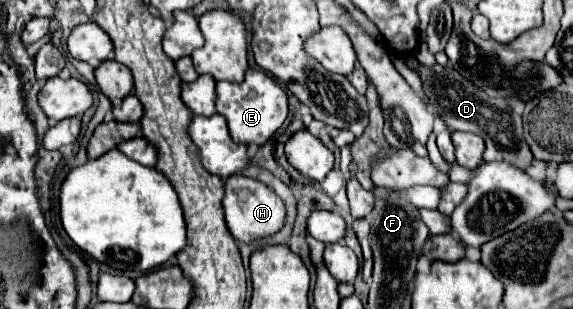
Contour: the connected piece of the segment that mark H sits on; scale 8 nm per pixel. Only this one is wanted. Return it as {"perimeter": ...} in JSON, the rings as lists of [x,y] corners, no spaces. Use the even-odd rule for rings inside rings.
{"perimeter":[[[233,174],[225,180],[225,198],[223,198],[223,210],[225,210],[225,222],[229,232],[233,234],[235,240],[239,242],[253,242],[257,238],[265,238],[275,234],[285,220],[285,206],[281,202],[281,198],[263,182],[247,178],[243,174]],[[237,190],[249,190],[249,196],[245,200],[239,198]]]}

